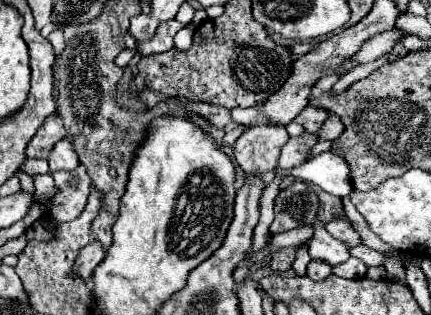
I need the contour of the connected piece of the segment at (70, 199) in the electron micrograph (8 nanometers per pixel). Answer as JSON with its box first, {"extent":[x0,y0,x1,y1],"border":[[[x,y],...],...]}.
{"extent":[49,165,91,223],"border":[[[79,165],[73,171],[73,177],[79,177],[77,189],[69,187],[69,179],[71,179],[71,171],[63,171],[63,173],[55,173],[55,185],[61,187],[61,193],[51,201],[49,205],[49,217],[55,223],[65,223],[65,221],[73,221],[81,215],[81,211],[87,205],[87,197],[91,191],[91,179],[85,171],[83,165]]]}

